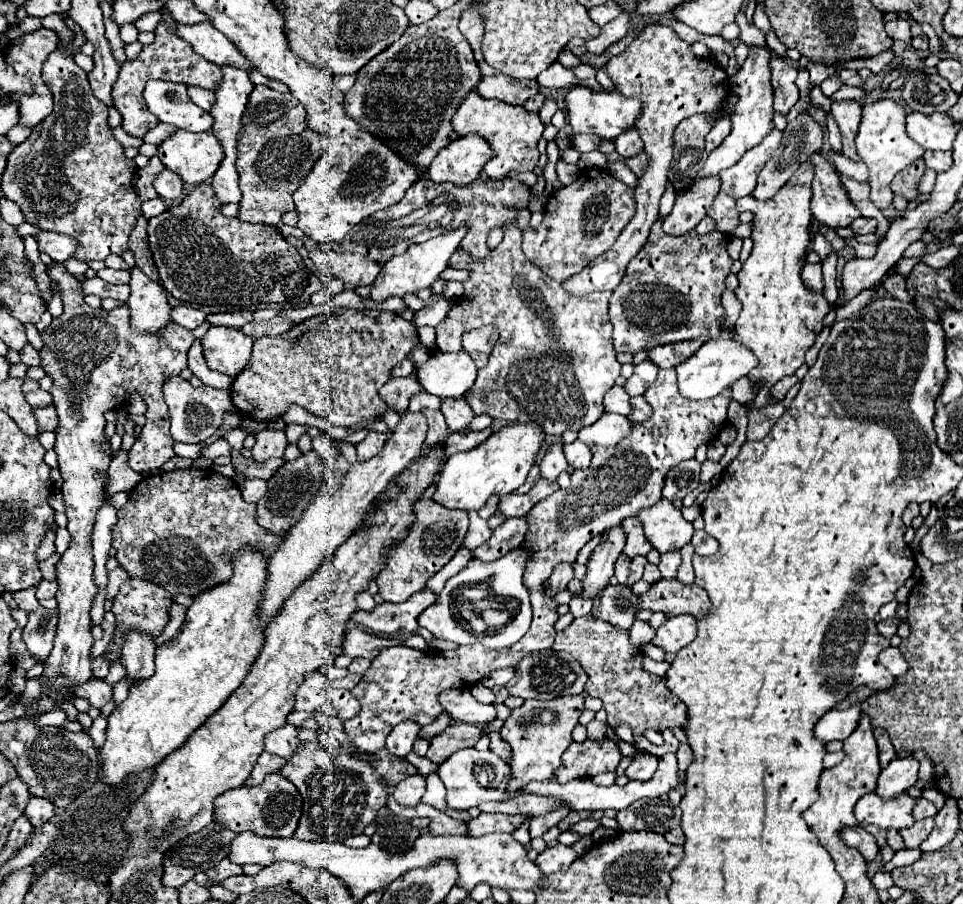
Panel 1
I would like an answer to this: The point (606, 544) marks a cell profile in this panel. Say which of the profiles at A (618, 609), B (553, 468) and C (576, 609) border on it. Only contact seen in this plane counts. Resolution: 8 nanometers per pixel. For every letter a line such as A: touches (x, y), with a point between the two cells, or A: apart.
A: touches (599, 591)
B: apart
C: touches (585, 597)

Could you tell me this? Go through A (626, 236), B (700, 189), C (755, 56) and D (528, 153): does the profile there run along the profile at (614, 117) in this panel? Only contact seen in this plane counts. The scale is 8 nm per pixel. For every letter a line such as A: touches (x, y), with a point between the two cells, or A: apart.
A: touches (639, 100)
B: apart
C: apart
D: apart

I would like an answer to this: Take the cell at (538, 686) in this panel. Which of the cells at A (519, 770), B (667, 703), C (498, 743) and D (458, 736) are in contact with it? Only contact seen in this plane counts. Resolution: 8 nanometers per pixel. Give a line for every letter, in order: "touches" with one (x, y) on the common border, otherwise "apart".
A: touches (552, 698)
B: touches (577, 662)
C: apart
D: apart

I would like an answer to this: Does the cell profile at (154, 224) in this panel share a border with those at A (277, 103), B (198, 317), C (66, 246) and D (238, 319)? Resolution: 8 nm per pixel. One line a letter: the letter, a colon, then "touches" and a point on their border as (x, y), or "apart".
A: touches (255, 223)
B: touches (195, 308)
C: apart
D: touches (234, 310)

